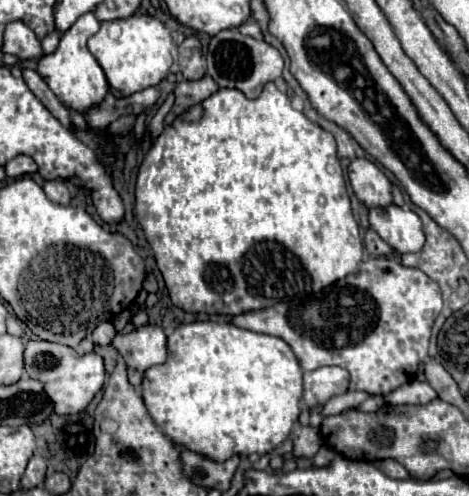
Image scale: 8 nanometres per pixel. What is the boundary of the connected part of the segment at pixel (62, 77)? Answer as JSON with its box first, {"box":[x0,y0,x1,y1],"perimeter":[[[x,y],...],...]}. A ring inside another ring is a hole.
{"box":[37,12,109,112],"perimeter":[[[91,12],[83,14],[67,32],[61,34],[61,40],[59,40],[57,50],[53,54],[41,56],[39,58],[39,64],[37,64],[37,72],[51,86],[53,94],[65,106],[71,106],[77,112],[85,112],[87,108],[103,102],[105,94],[109,92],[109,84],[107,84],[107,78],[105,78],[101,66],[93,58],[93,54],[87,50],[87,40],[97,30],[99,30],[99,20]]]}

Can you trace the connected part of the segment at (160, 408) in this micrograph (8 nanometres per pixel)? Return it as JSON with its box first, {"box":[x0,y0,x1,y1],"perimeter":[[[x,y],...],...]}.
{"box":[143,320,303,460],"perimeter":[[[211,320],[195,321],[191,324],[181,324],[175,328],[175,332],[167,338],[167,362],[161,366],[151,366],[145,376],[143,376],[143,402],[147,406],[149,416],[153,418],[153,422],[159,426],[159,430],[163,434],[167,434],[177,446],[183,446],[187,450],[193,450],[197,454],[203,454],[211,460],[227,460],[233,454],[269,454],[271,450],[275,450],[281,442],[285,442],[295,426],[295,422],[299,420],[299,402],[303,398],[303,370],[299,360],[295,360],[295,354],[291,352],[291,346],[285,340],[279,340],[277,336],[269,336],[269,334],[257,334],[245,328],[239,328],[231,322],[215,322]]]}

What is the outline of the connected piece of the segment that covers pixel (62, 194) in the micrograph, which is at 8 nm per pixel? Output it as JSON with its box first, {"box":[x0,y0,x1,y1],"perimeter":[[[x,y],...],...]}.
{"box":[43,178,71,206],"perimeter":[[[55,178],[55,180],[47,180],[43,184],[43,190],[47,194],[49,200],[57,202],[57,204],[63,204],[67,206],[69,200],[71,200],[71,194],[69,194],[69,188],[67,188],[67,182],[63,178]]]}

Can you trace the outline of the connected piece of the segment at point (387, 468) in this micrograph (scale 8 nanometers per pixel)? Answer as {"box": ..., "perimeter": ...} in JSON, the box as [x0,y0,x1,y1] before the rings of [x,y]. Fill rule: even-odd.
{"box":[373,459,409,479],"perimeter":[[[393,459],[378,460],[373,462],[377,468],[384,472],[387,476],[394,479],[409,479],[409,472],[397,461]]]}

